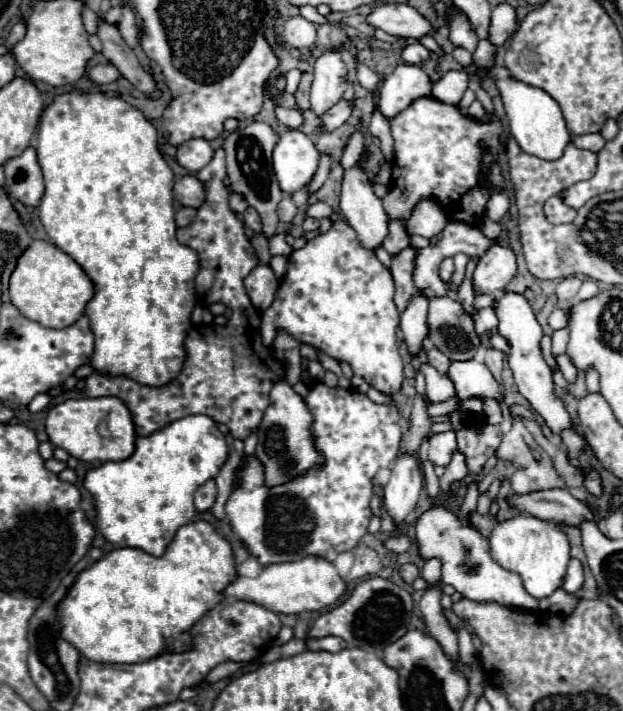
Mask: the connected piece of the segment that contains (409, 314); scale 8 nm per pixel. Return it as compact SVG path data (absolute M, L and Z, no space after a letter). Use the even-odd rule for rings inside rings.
M420 293L410 299L410 305L400 315L400 333L410 355L418 355L422 341L428 337L428 299Z

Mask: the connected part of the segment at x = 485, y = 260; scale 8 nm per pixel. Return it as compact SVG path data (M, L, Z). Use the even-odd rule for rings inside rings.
M496 241L494 245L480 257L476 271L472 275L474 293L494 293L504 291L510 279L516 275L516 257L510 247L500 247Z

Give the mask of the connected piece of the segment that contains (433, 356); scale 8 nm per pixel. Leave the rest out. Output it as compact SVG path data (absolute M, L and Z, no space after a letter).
M430 349L430 351L426 351L426 355L428 355L428 365L432 365L440 375L448 375L450 359L444 357L444 353L440 353L438 349Z

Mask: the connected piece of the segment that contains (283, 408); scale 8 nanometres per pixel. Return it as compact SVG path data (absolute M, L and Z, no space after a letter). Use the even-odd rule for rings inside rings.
M280 381L272 387L270 405L258 427L256 443L256 459L264 465L264 485L284 485L292 481L292 477L300 477L308 473L308 469L324 465L324 455L316 449L312 437L312 421L314 417L308 411L304 399L294 393L286 381Z

